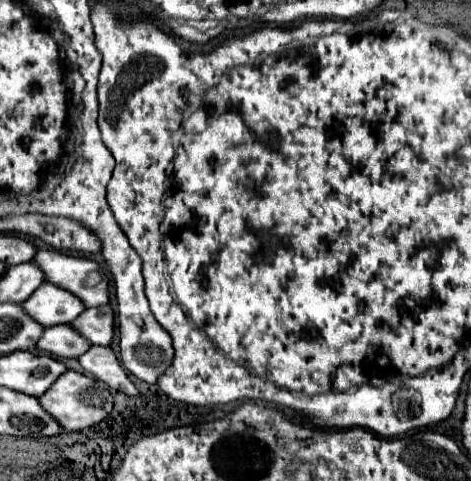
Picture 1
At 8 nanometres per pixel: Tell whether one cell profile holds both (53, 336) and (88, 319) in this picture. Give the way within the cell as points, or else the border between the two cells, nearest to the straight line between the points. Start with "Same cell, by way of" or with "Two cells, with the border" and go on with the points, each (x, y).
Two cells, with the border (70, 324), (82, 337), (84, 337), (84, 339), (87, 339), (91, 343), (91, 345)

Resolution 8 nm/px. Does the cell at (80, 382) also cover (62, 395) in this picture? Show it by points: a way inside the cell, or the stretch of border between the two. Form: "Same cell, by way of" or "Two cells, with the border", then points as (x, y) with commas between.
Same cell, by way of (67, 389)

